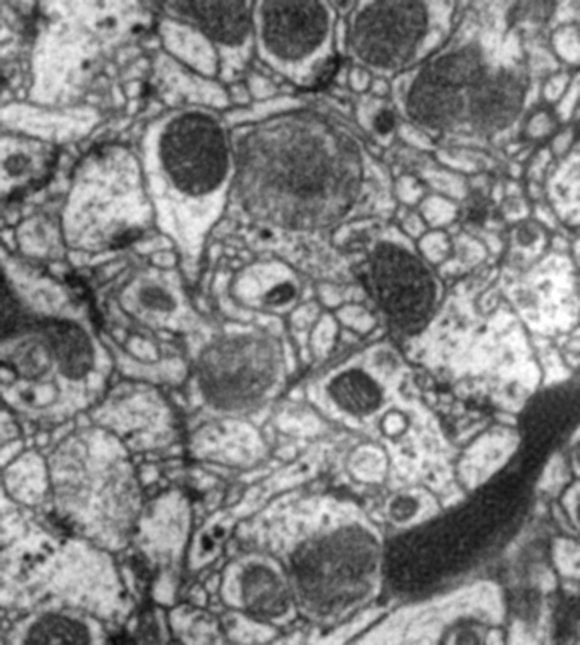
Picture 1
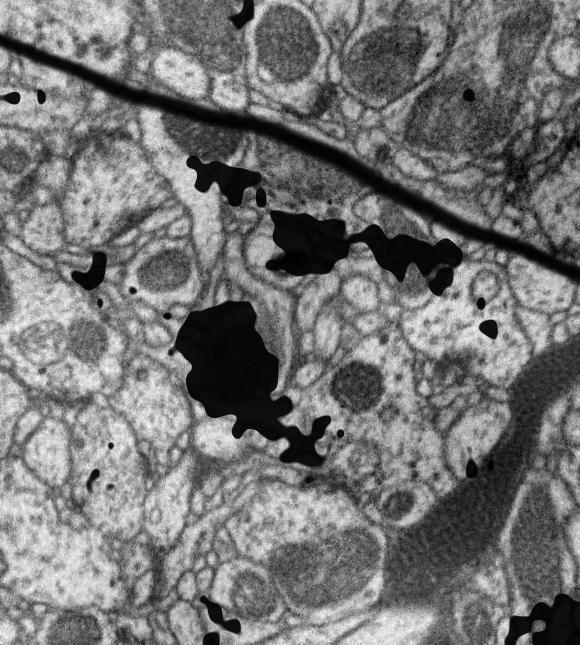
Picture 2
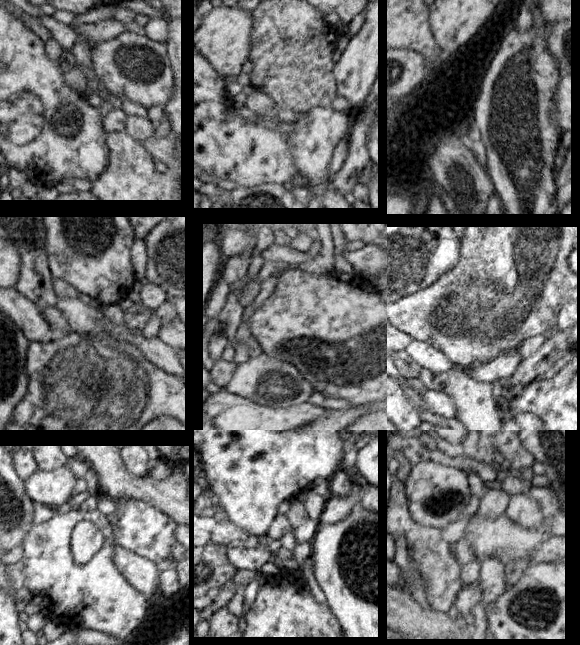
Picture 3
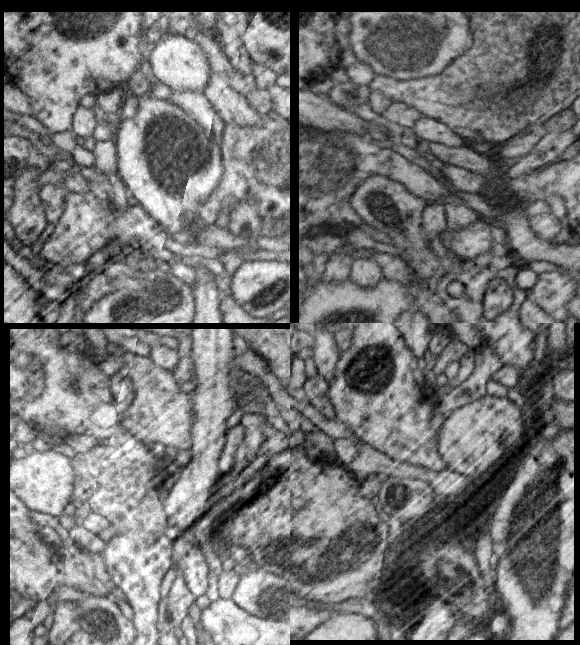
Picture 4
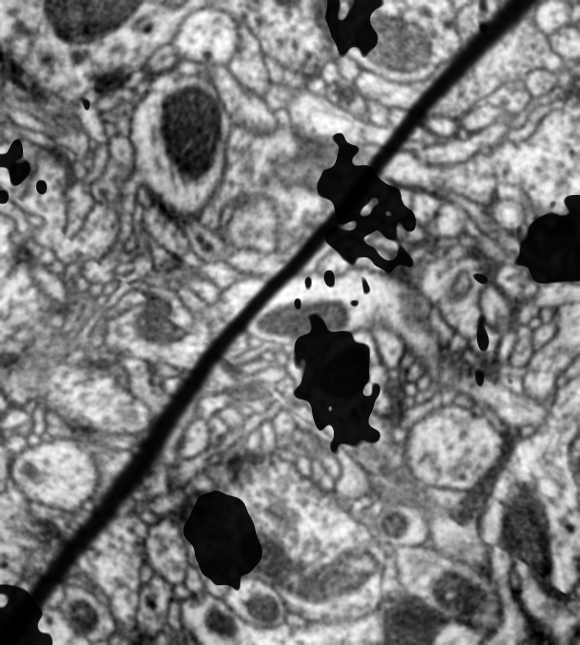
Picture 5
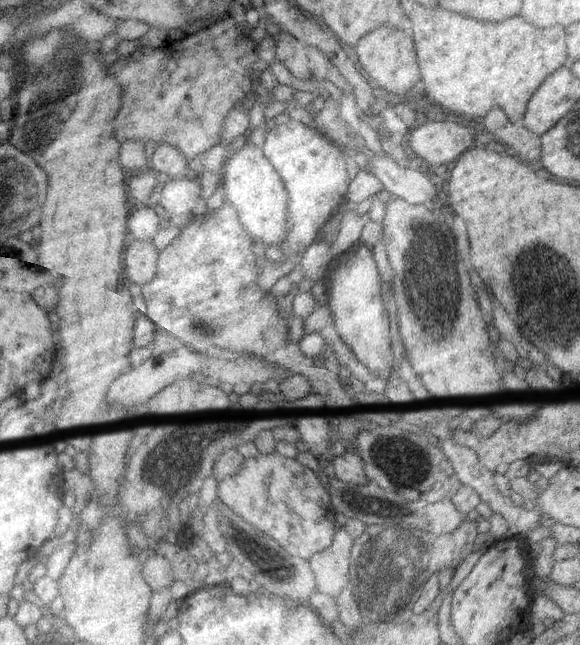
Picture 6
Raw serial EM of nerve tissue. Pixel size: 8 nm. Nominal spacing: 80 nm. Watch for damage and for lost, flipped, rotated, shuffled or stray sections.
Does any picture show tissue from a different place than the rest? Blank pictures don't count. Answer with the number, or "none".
6

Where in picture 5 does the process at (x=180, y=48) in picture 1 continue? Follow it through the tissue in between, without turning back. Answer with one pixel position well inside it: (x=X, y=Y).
(x=212, y=36)

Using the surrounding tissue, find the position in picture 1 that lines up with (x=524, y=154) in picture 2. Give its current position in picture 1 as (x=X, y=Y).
(x=531, y=135)

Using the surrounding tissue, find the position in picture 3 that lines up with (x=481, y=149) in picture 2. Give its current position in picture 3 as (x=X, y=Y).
(x=493, y=351)

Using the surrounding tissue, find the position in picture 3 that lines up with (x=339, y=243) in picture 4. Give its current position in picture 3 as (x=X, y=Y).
(x=504, y=469)

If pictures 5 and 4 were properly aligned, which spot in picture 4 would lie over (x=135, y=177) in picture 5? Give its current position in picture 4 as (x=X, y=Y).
(x=119, y=178)

